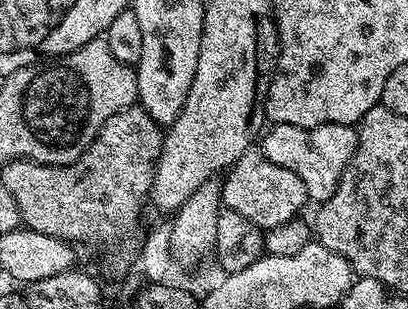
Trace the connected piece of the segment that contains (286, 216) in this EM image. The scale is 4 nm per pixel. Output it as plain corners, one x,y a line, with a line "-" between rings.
258,147
246,149
244,155
240,155
240,159
236,159
229,166
222,181
223,206
244,215
244,219
248,219
263,231
295,220
301,214
298,212
301,211
302,204
307,204
307,201
306,188
304,183
300,183
300,175
292,175
288,167
272,163

